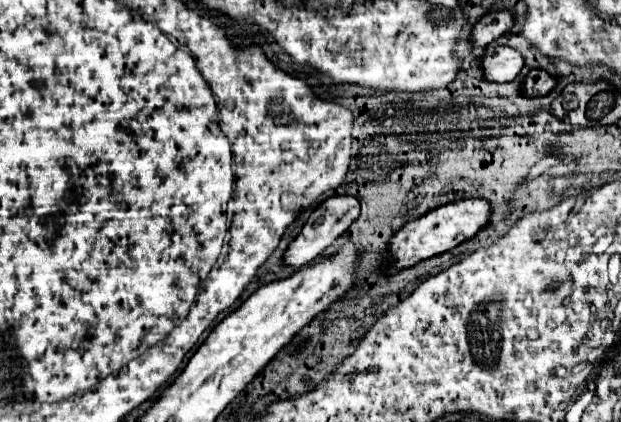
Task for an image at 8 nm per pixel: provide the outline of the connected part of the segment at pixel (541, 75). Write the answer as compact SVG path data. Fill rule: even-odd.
M533 68L525 76L521 92L525 96L529 96L529 98L533 98L533 96L547 96L555 86L557 86L557 80L547 70Z

